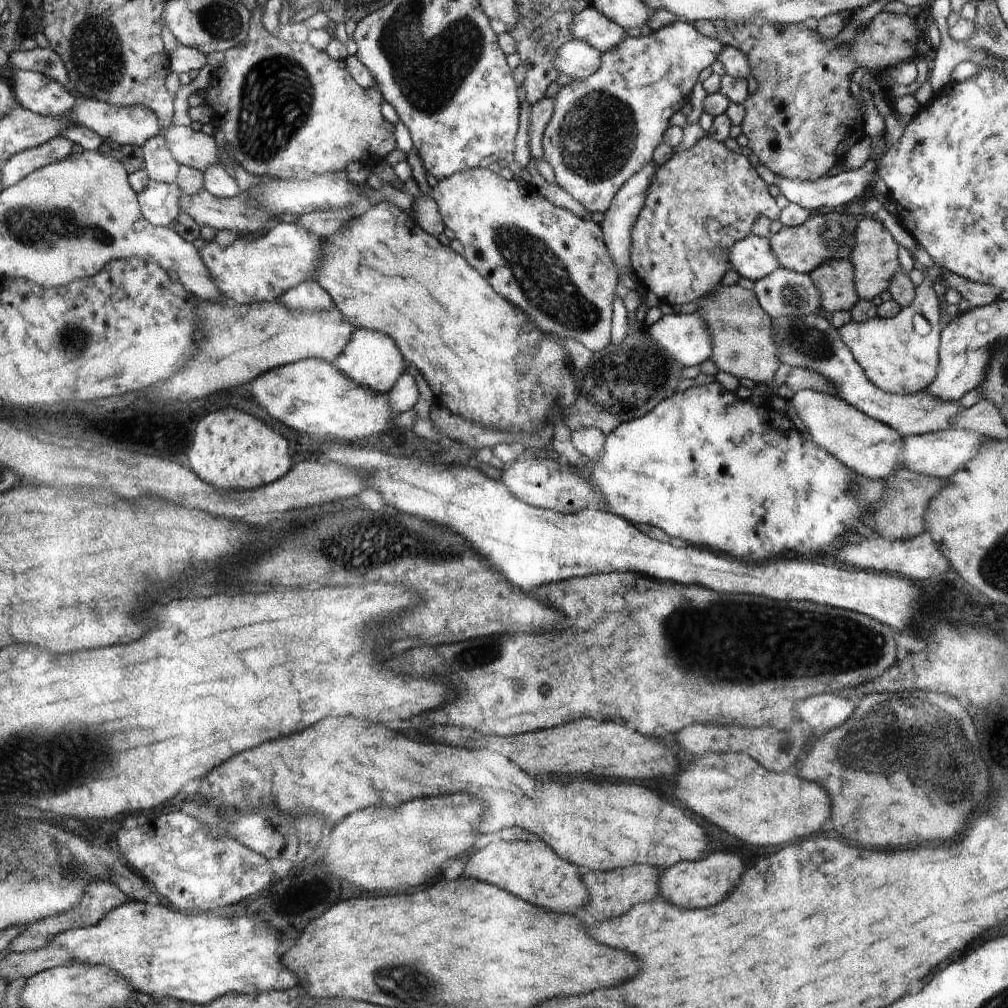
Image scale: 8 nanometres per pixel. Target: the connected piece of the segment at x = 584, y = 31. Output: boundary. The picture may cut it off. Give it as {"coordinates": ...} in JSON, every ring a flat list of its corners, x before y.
{"coordinates":[[594,6,575,15,574,26,571,26,574,38,586,41,603,53,614,49,628,37,624,30]]}

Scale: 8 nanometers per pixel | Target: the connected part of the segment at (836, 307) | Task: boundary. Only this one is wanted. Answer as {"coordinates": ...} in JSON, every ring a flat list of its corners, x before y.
{"coordinates":[[832,259,822,263,808,276,815,282,821,294,821,312,830,316,837,311,849,311,854,308,859,299,855,287,854,265,848,259]]}

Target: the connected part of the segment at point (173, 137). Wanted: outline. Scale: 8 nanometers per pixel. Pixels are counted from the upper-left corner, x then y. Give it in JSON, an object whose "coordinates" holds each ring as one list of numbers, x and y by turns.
{"coordinates":[[175,125,163,130,166,146,173,152,180,165,186,165,201,171,205,171,213,165,222,165,220,162,220,150,214,141,214,136,202,131,193,131,190,127]]}

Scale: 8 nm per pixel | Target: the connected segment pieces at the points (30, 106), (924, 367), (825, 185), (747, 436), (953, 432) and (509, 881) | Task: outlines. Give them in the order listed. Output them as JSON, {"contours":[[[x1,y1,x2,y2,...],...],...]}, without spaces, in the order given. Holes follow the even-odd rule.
{"contours":[[[18,70,12,86,20,106,42,116,63,117,77,104,67,88,41,72]],[[930,267,923,269,923,282,915,288,911,304,902,307,896,316,887,319,876,316,861,323,851,320,837,330,870,382,887,393,913,395,926,391,939,369,939,346,943,329,939,316,942,310,939,295,932,283,933,270],[916,314,922,314,930,323,932,329,928,334,919,334,914,329,912,318]],[[872,157,860,168,841,171,835,176,827,177,824,175,815,181,801,181,779,177,775,186,777,192,780,192,779,194,786,197,790,203,796,203,798,206,811,212,838,210,842,209,845,204,850,205,852,202,860,200,864,194,873,189,874,183,877,180,878,165,877,159]],[[717,380,699,387,689,388,686,392,673,394,674,398,662,401,644,417,626,421,618,425,612,433,605,435,605,453,597,461,588,462,587,466,576,470,584,477,593,490,604,496,610,513,633,523,636,527,650,525,661,528,669,537,680,538,689,545,703,546,726,552,744,562,760,562,770,556,782,556,786,552,796,554,824,554,828,550,842,546,842,540,848,532,860,522,862,510,852,493,855,472,844,466,833,454,818,446,808,434,800,431,786,413,779,413,769,403,757,405,750,399,736,398,735,391,725,389]],[[954,428,903,437,903,468,948,480,956,471,962,469,969,460,972,460,984,445,990,442,990,438,986,435,975,433,970,429]],[[542,840,536,842,494,842,476,854,466,864,464,876,476,878,484,882,502,886,510,890,510,894,518,894,526,898,526,902,534,902,536,906,546,906,546,910,554,910,556,914,574,914,588,902,588,890,578,874,574,864,562,860,548,844]]]}

